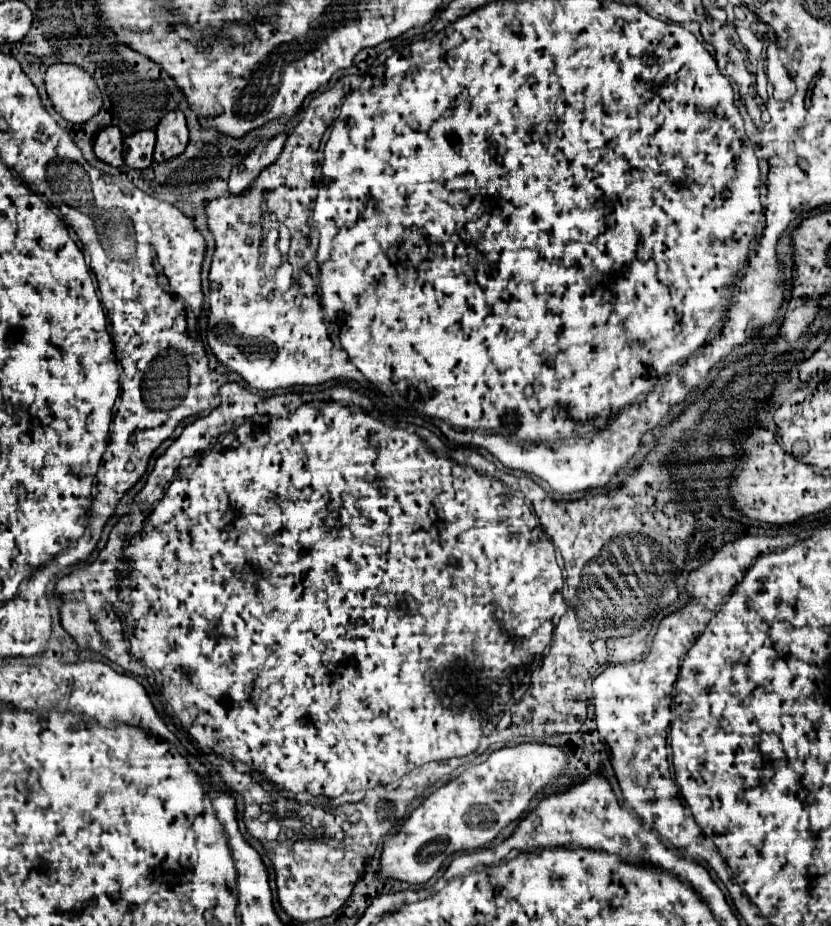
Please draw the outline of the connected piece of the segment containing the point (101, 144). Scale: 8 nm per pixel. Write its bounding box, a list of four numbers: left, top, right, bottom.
[94,126,124,166]

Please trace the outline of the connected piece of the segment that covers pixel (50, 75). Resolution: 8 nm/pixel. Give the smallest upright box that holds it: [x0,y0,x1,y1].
[46,64,102,124]

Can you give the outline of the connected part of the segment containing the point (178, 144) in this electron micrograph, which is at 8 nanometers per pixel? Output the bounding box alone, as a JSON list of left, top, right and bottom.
[154,112,188,160]

